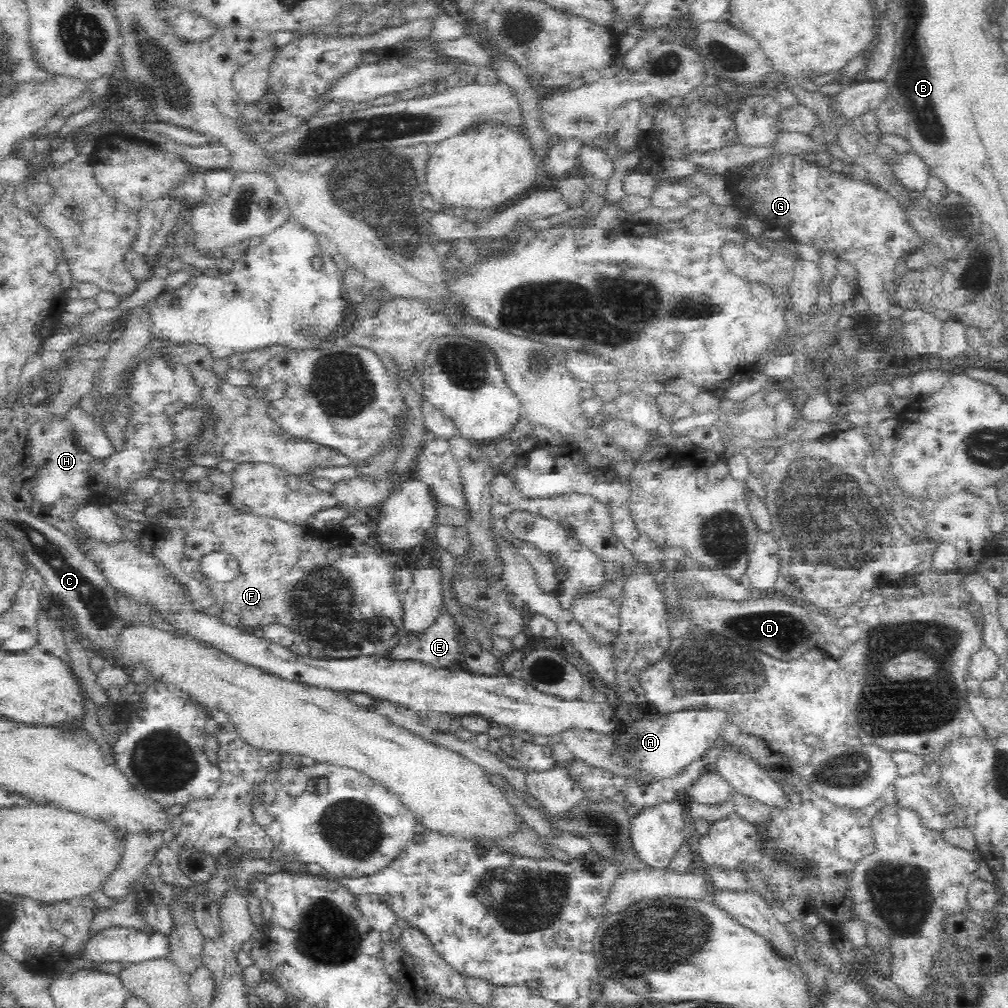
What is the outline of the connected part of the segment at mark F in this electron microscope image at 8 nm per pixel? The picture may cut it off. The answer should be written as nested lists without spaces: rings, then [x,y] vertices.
[[[222,497],[214,502],[215,513],[211,515],[206,508],[198,508],[194,510],[192,503],[179,503],[182,509],[182,516],[184,517],[184,524],[180,527],[184,535],[184,556],[181,560],[181,567],[191,575],[201,576],[199,564],[201,558],[211,552],[217,550],[233,554],[239,562],[239,573],[233,581],[218,582],[205,580],[207,585],[211,588],[211,595],[214,596],[214,610],[233,622],[235,626],[246,632],[260,632],[260,629],[268,624],[281,624],[287,626],[308,649],[308,654],[318,659],[344,659],[344,658],[358,658],[358,656],[381,656],[385,655],[394,649],[398,642],[407,633],[402,622],[403,608],[402,598],[396,590],[395,572],[400,570],[405,561],[398,553],[384,547],[384,546],[368,546],[368,538],[362,544],[344,544],[342,540],[336,538],[322,538],[322,536],[310,536],[306,534],[306,526],[295,525],[294,523],[286,522],[277,518],[256,516],[250,513],[242,513],[234,506],[231,506],[226,498]]]

